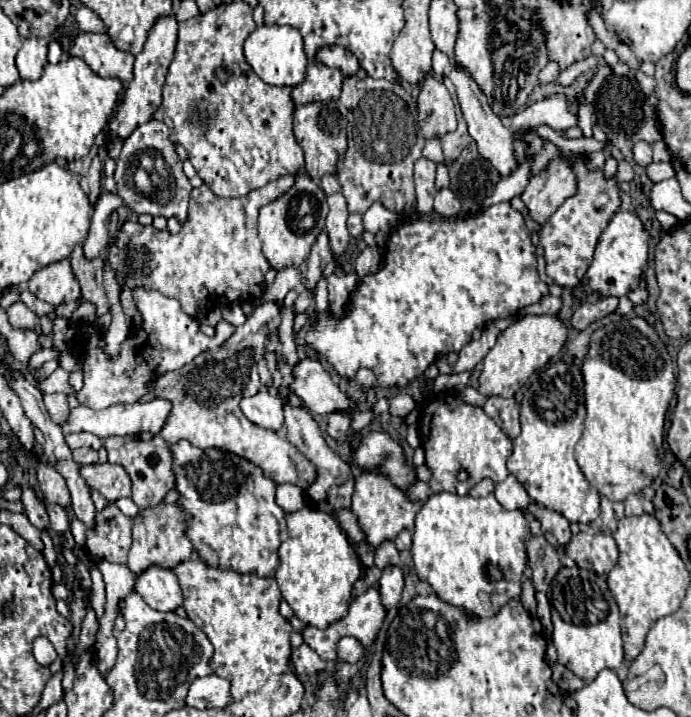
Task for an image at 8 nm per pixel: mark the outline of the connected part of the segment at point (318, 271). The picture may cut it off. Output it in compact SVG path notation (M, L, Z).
M323 233L323 235L319 235L319 239L317 239L315 247L311 249L311 255L309 255L309 259L307 259L307 273L305 273L305 277L303 277L305 289L309 289L309 291L315 289L317 281L319 281L321 275L323 275L325 265L327 265L331 259L333 259L333 255L331 255L329 239L327 239L327 233Z

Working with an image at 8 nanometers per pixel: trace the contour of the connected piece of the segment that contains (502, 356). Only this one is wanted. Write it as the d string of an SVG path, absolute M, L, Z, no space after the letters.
M553 313L525 315L523 319L517 319L497 337L497 343L485 355L483 371L479 377L479 391L483 391L483 395L487 397L491 395L513 397L537 369L549 365L559 355L559 351L567 343L567 337L569 329Z

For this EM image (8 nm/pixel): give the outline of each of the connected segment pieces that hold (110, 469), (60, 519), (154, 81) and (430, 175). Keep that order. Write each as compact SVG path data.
M83 465L79 467L79 473L87 487L99 491L109 503L115 503L121 497L131 497L129 475L119 465Z
M47 503L47 515L49 515L49 521L51 521L51 529L53 531L67 531L69 529L69 515L63 507L55 505L55 503Z
M173 15L159 17L155 21L155 25L151 27L149 37L145 41L145 47L137 55L137 61L135 61L135 77L133 77L131 83L127 83L123 103L117 109L115 119L111 119L111 123L109 123L111 135L117 135L117 137L125 139L127 135L131 135L131 131L135 131L135 127L147 123L153 117L153 113L157 111L157 107L161 103L161 87L163 87L167 69L169 69L169 65L173 61L173 55L175 55L177 31L179 31L179 23L177 23L177 19Z
M419 159L415 163L415 189L417 189L417 211L431 213L435 189L435 163L429 159Z

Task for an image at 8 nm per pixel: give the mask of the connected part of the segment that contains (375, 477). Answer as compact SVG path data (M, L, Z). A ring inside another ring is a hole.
M365 469L361 475L355 479L355 493L353 493L353 505L351 511L357 515L361 529L367 535L367 543L377 547L387 539L395 539L399 531L403 529L413 529L413 521L417 515L419 505L411 503L405 499L403 491L395 487L387 475L379 471Z

